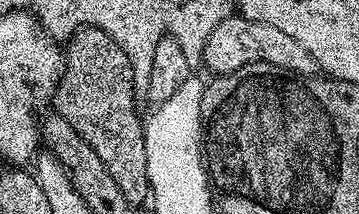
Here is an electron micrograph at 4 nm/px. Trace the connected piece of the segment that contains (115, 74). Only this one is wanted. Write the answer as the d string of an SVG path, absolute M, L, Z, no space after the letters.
M86 28L77 29L67 38L63 54L64 70L54 90L55 112L59 113L62 119L66 119L66 123L70 123L70 127L74 127L74 131L78 131L78 135L82 135L82 139L86 139L86 143L94 147L94 151L104 155L110 149L110 153L104 155L108 157L108 161L114 161L112 153L118 155L118 161L130 161L128 177L140 177L142 181L142 171L146 171L144 121L142 113L140 117L139 111L136 110L138 86L132 82L132 68L130 59L126 59L126 51L122 51L122 47L118 47L118 43L114 43L114 39L106 35L106 31Z

